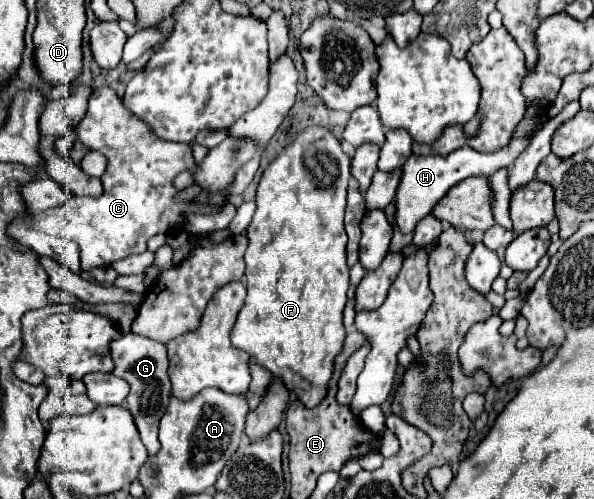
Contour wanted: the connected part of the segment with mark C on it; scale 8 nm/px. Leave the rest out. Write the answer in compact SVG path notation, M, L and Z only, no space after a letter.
M105 86L91 92L89 110L77 124L77 136L89 150L97 150L107 158L103 194L99 198L72 196L64 206L35 216L35 222L41 232L67 236L77 242L83 270L141 254L151 236L169 234L175 228L181 230L191 214L217 214L221 210L221 206L181 200L177 196L179 190L173 186L175 176L195 166L191 146L153 138L143 122L137 122L129 110L123 110L123 102L113 88Z

